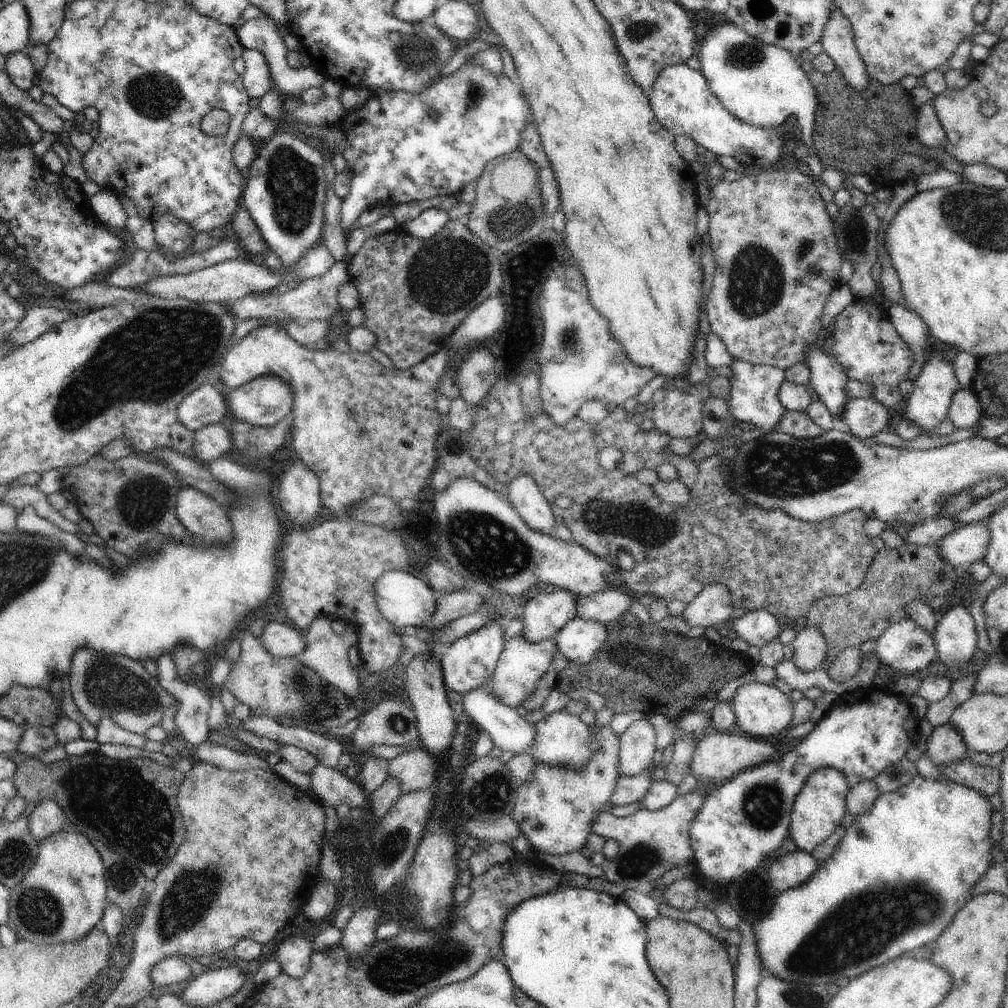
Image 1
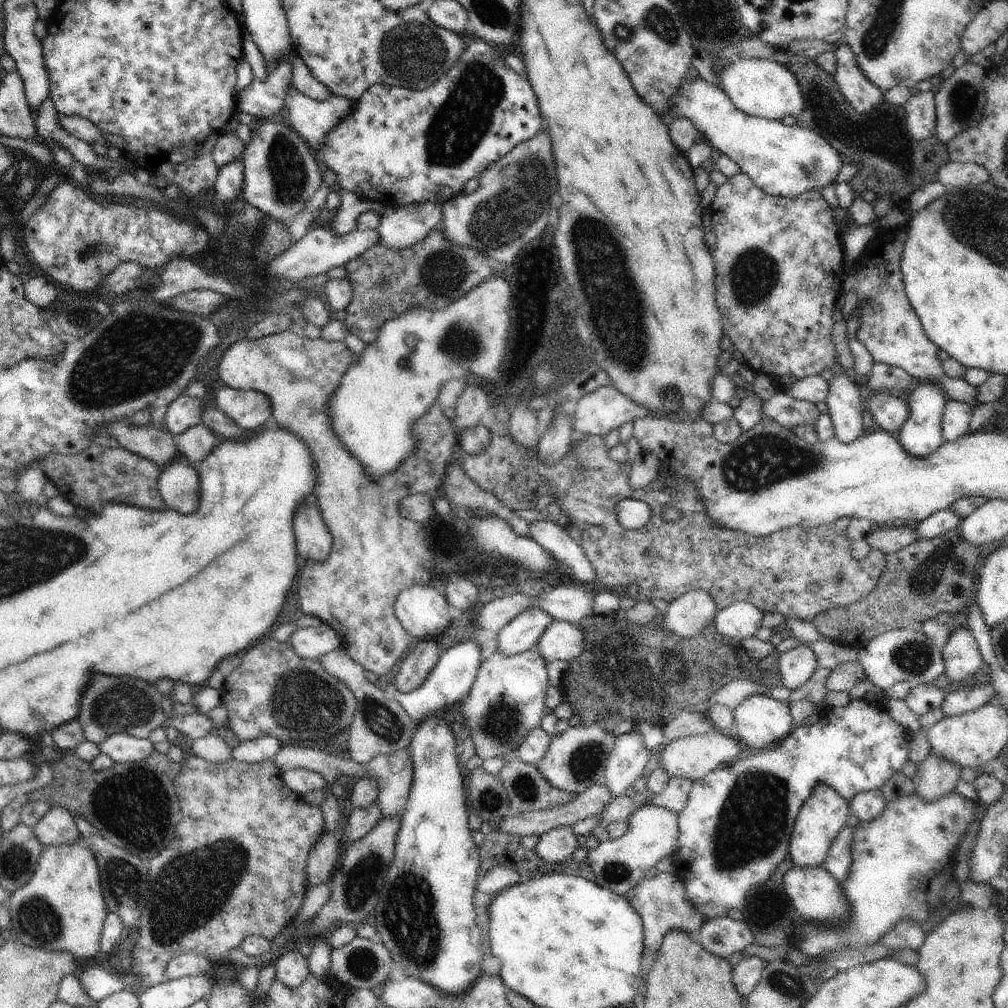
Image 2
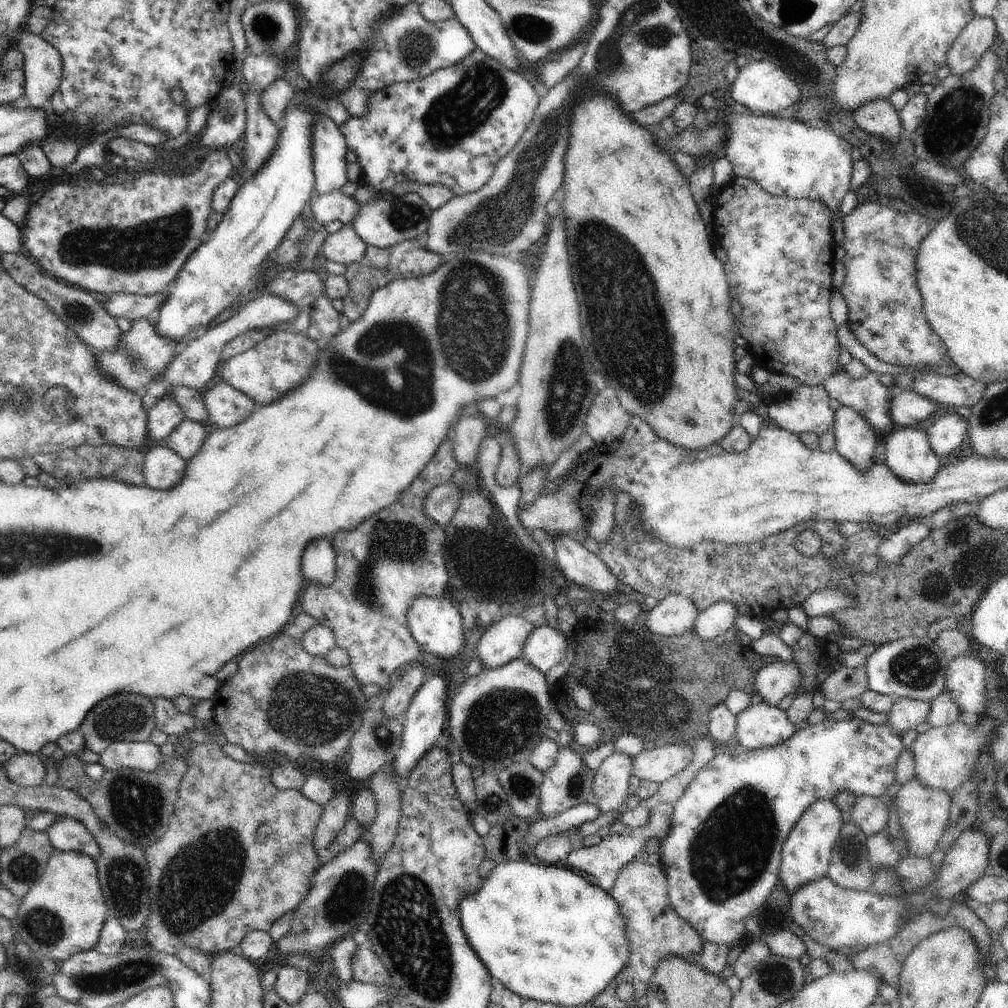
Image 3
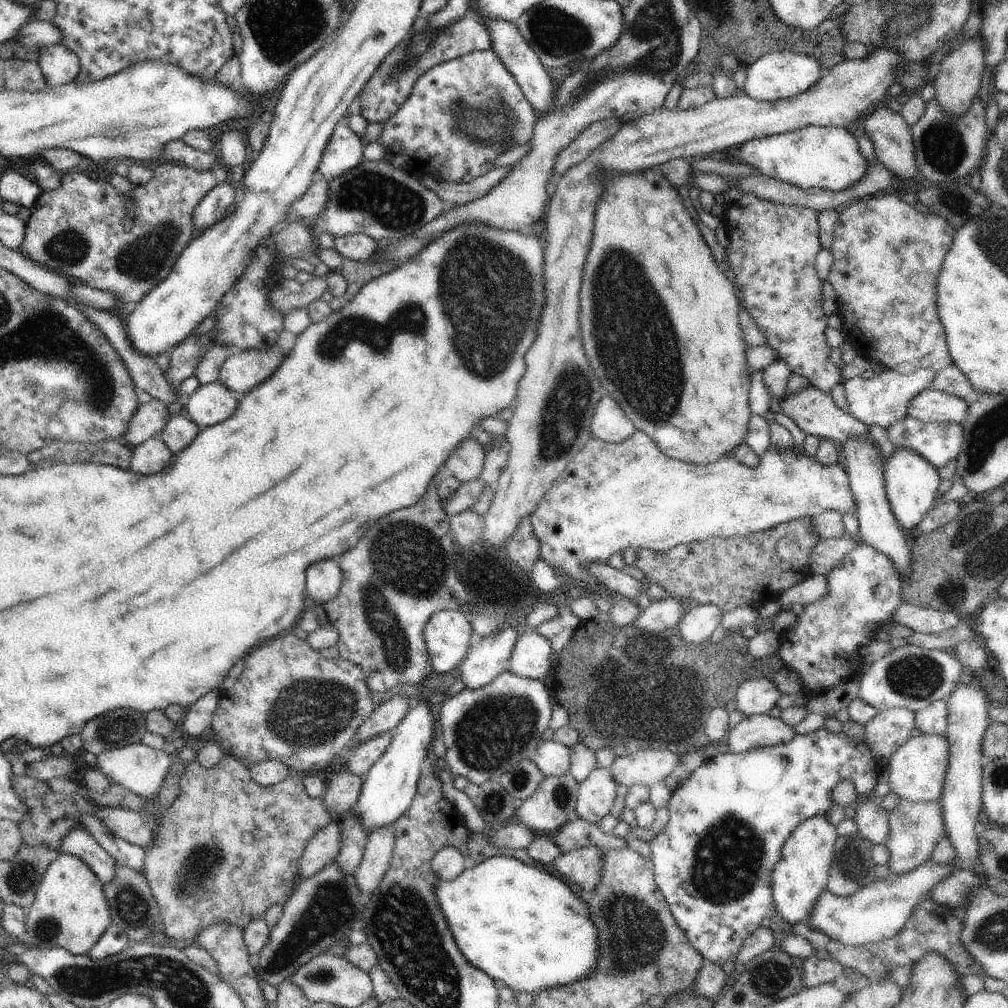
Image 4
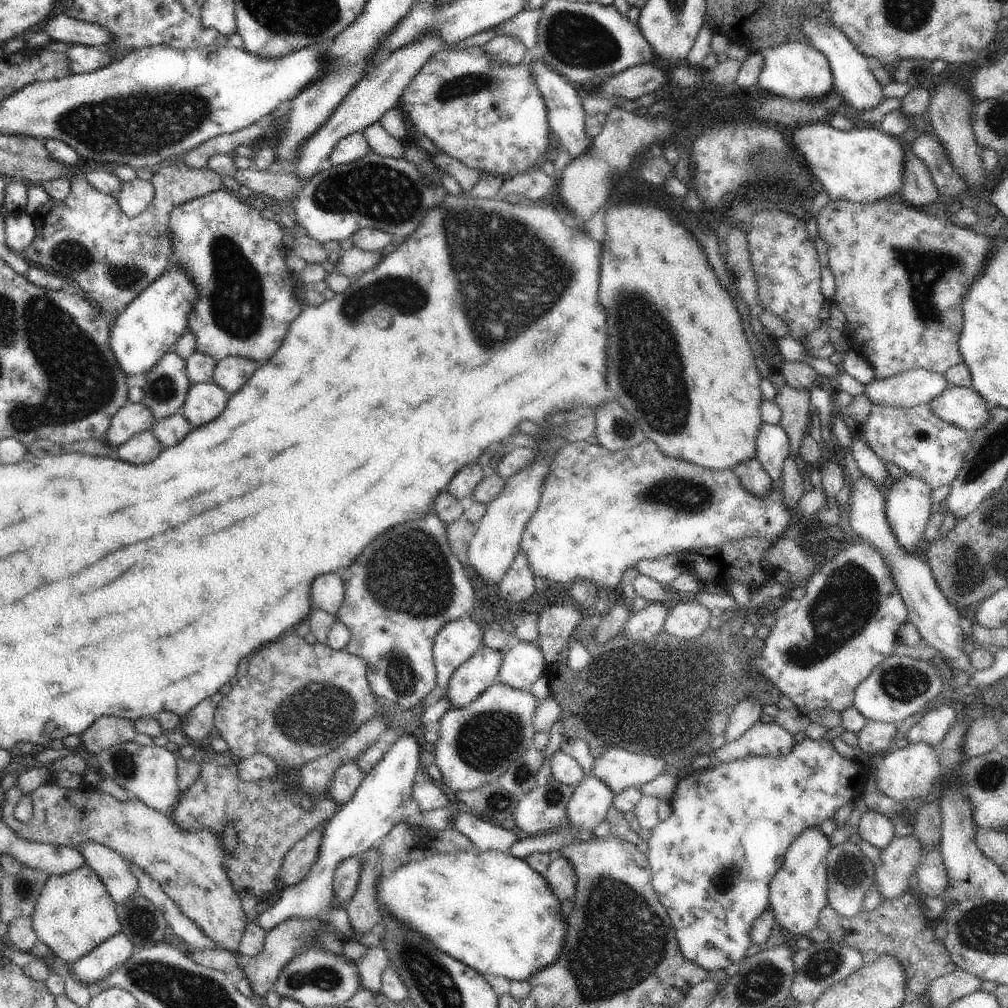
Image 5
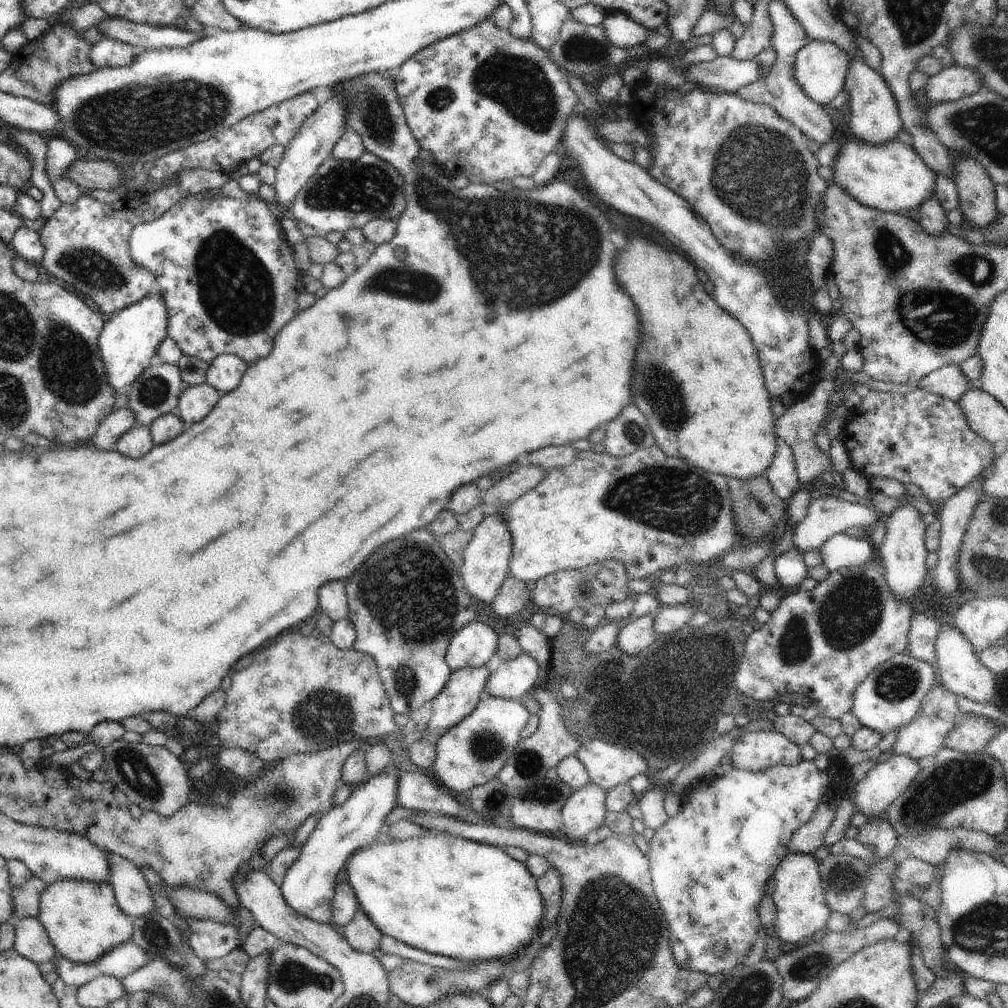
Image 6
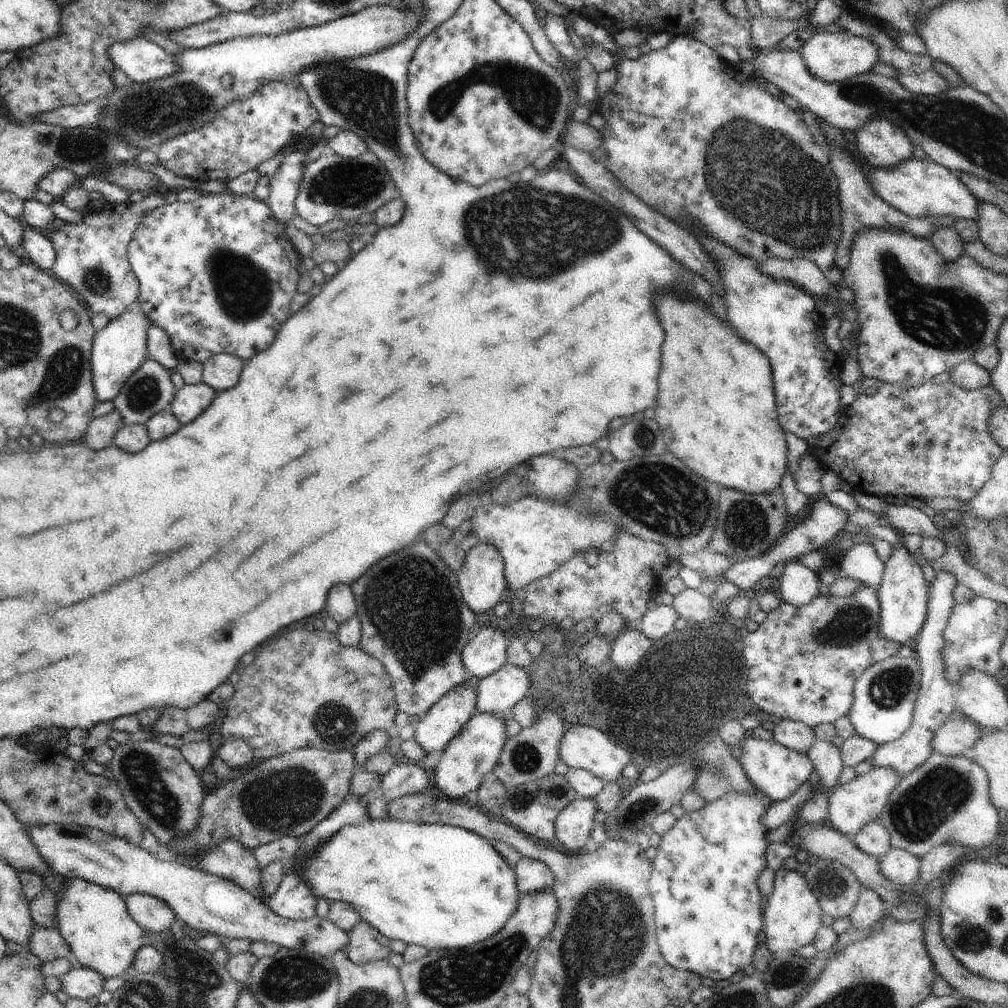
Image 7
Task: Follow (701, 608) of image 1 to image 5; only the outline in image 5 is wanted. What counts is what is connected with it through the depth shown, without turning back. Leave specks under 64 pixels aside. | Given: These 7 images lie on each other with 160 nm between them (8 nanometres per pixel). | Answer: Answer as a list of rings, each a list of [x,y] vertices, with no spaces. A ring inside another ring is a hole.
[[[648,602],[646,608],[634,611],[626,621],[624,636],[630,640],[650,640],[652,636],[660,634],[670,608],[670,604]]]

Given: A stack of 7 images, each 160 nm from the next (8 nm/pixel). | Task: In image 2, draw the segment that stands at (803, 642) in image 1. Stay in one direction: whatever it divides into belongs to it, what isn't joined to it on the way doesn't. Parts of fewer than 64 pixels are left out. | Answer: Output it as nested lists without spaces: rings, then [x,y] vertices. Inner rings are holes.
[[[806,643],[780,654],[777,669],[781,674],[781,684],[790,690],[802,686],[810,680],[817,667],[817,654]]]

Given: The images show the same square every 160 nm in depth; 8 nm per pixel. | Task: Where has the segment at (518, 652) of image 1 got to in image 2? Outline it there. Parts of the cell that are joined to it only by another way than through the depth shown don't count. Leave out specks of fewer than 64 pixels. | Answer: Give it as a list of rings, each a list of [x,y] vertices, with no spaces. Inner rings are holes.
[[[536,646],[513,655],[505,655],[500,651],[494,652],[480,665],[476,680],[462,703],[462,712],[465,725],[472,733],[477,755],[483,760],[498,757],[502,760],[510,760],[514,757],[515,750],[521,745],[524,737],[527,737],[532,728],[540,726],[542,718],[547,713],[545,706],[546,690],[550,684],[547,673],[548,664],[540,654]]]

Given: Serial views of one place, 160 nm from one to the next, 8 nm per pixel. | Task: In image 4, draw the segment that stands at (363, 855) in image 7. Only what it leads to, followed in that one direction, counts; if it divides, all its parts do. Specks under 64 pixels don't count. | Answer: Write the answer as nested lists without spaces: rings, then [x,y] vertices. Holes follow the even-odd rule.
[[[506,854],[496,855],[472,869],[465,868],[461,875],[451,882],[441,880],[437,885],[436,894],[437,903],[444,913],[448,928],[452,930],[452,934],[456,938],[456,944],[458,944],[458,948],[462,951],[464,958],[470,964],[485,972],[490,978],[494,980],[500,979],[502,982],[505,982],[516,993],[533,993],[537,995],[540,991],[546,989],[556,989],[557,987],[564,987],[584,980],[590,977],[590,974],[596,970],[596,962],[598,962],[598,956],[600,956],[600,950],[598,950],[598,932],[596,932],[596,928],[594,928],[594,924],[590,920],[588,902],[584,902],[586,896],[581,897],[576,895],[560,878],[554,877],[546,870],[542,870],[535,863],[529,865],[523,860],[521,861]]]

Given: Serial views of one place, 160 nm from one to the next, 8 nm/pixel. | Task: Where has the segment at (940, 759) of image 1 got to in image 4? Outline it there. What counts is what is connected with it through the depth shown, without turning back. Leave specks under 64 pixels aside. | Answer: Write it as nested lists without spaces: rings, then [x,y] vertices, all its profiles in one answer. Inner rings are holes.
[[[900,799],[896,808],[889,812],[889,831],[885,845],[890,853],[889,868],[892,873],[903,875],[931,860],[932,852],[946,835],[940,800],[915,803]]]

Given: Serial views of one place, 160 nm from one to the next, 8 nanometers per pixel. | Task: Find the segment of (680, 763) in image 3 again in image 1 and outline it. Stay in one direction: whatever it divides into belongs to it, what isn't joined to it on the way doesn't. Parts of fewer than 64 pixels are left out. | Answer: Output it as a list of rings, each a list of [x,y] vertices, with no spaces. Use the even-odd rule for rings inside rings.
[[[734,730],[728,733],[718,733],[708,731],[698,734],[699,743],[697,744],[695,755],[691,764],[691,774],[696,775],[699,784],[715,779],[715,782],[726,782],[738,776],[741,772],[754,767],[763,765],[770,761],[776,745],[772,742],[757,739],[753,736],[741,734]]]

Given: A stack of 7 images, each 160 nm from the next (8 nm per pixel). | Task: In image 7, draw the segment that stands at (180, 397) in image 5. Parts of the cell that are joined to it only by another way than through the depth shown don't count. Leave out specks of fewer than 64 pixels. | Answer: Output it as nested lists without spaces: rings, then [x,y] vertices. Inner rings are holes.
[[[147,359],[131,378],[126,380],[123,388],[120,388],[120,393],[116,396],[114,409],[120,412],[122,422],[125,425],[145,424],[161,411],[170,409],[170,404],[174,400],[174,396],[179,387],[179,381],[176,371],[166,370],[164,366],[160,366],[158,362],[152,359]]]

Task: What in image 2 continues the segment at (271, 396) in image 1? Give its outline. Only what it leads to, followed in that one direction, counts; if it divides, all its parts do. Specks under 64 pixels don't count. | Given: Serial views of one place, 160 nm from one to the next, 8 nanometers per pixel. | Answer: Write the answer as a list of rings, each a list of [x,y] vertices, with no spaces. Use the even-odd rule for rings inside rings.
[[[232,387],[222,388],[215,396],[215,405],[236,421],[245,431],[258,432],[273,415],[273,408],[263,392]]]

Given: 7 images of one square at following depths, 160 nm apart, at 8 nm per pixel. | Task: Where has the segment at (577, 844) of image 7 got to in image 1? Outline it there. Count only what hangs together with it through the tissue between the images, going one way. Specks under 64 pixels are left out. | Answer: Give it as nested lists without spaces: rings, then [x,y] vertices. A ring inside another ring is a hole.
[[[638,717],[621,734],[619,748],[619,773],[622,777],[642,772],[654,760],[657,734],[649,718]]]

